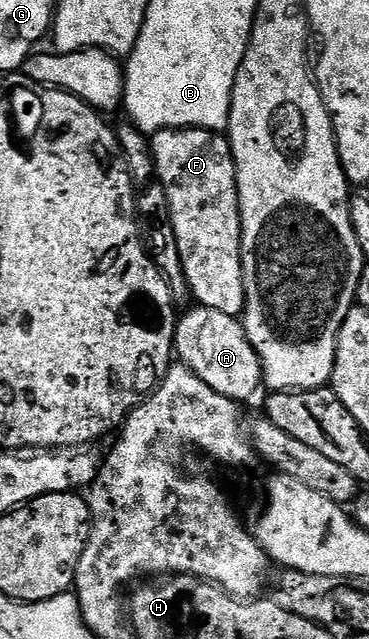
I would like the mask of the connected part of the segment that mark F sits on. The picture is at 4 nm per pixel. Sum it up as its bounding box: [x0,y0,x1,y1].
[149,129,246,318]

